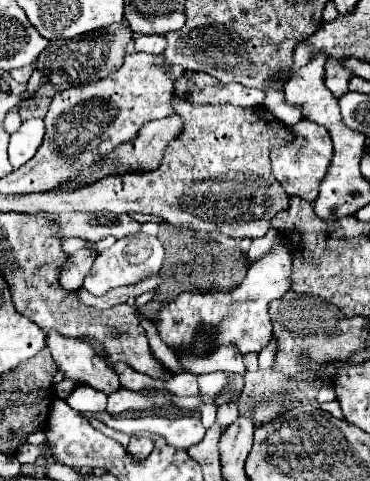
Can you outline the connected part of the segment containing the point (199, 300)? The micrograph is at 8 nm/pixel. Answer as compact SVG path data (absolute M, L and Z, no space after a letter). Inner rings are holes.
M275 229L275 239L271 249L257 259L247 277L239 283L237 289L231 293L181 293L159 311L159 335L167 345L181 347L199 335L201 325L205 333L215 335L215 347L221 345L237 345L241 353L259 353L271 339L271 317L269 317L269 303L273 299L281 299L293 285L293 257L299 251L301 233L299 229Z

